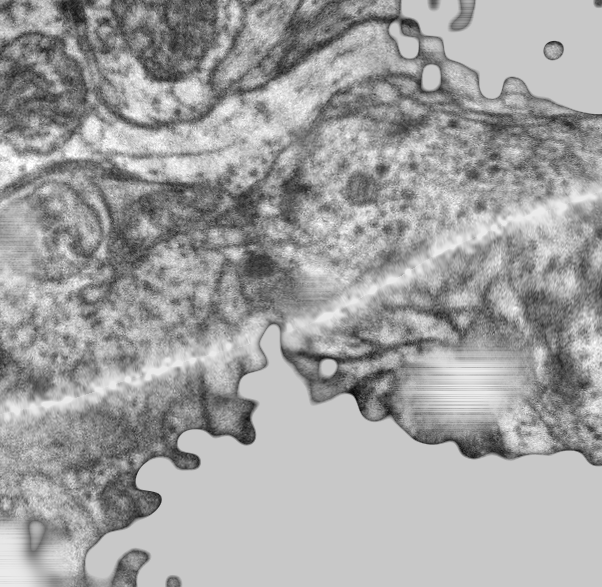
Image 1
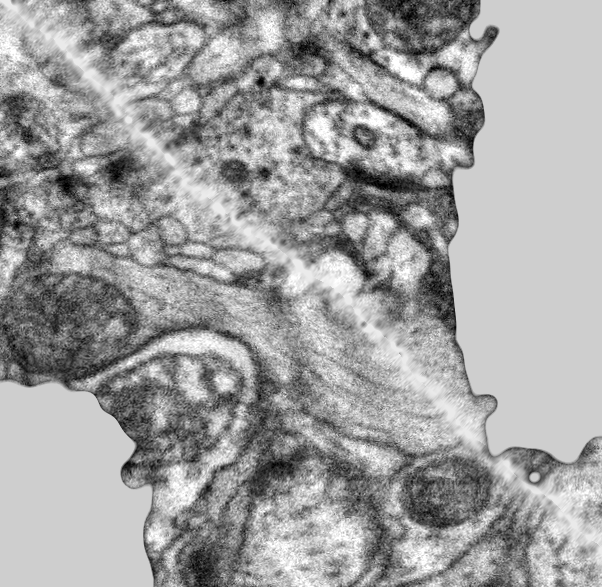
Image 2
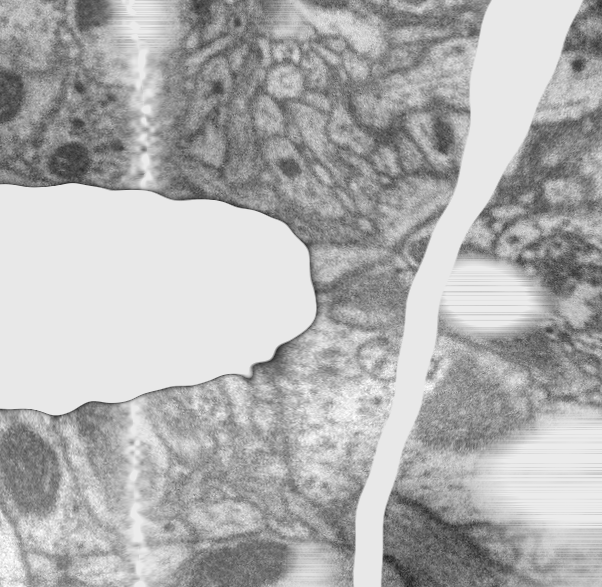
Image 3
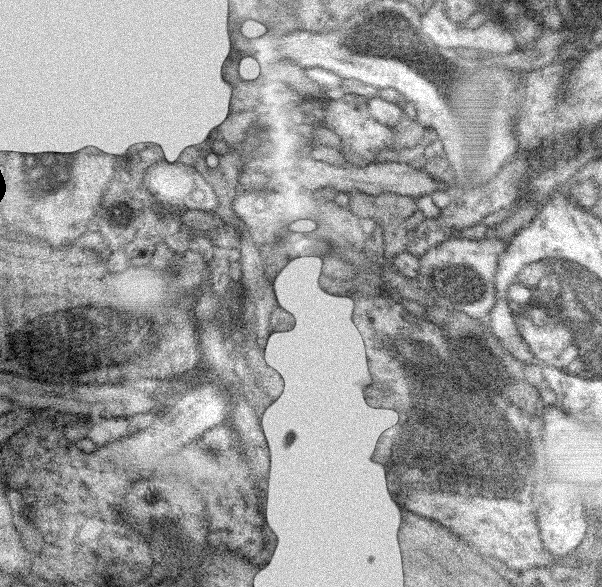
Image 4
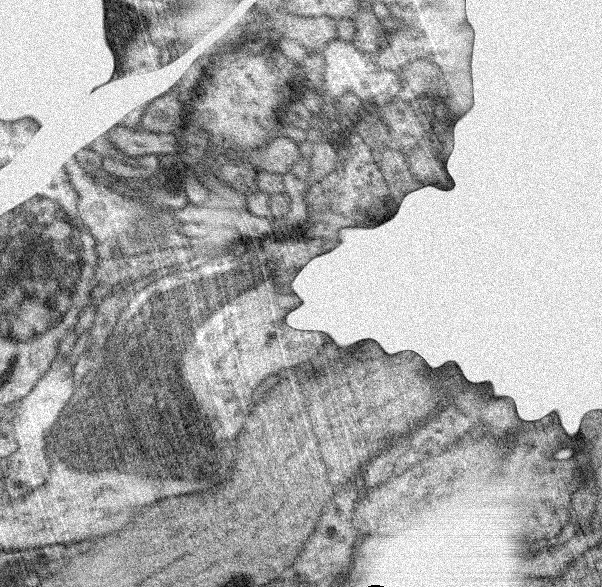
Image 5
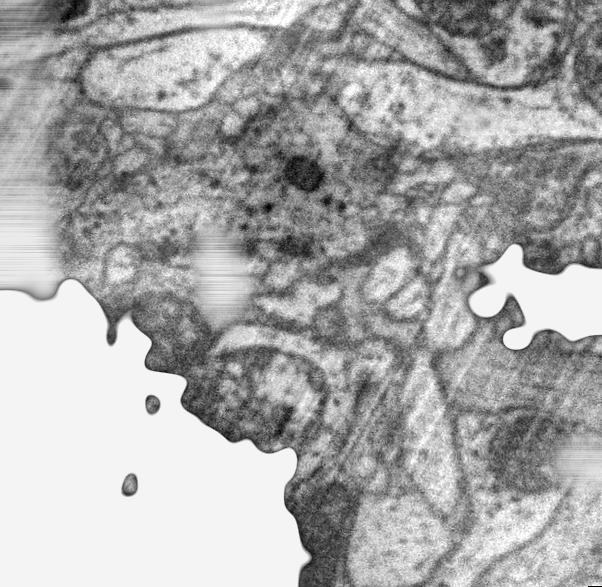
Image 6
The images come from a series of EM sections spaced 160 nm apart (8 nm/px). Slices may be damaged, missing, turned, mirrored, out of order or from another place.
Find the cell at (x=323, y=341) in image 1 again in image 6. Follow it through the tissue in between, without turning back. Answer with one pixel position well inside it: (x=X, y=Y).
(x=413, y=302)

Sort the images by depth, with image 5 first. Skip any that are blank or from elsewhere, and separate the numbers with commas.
5, 4, 3, 2, 6, 1

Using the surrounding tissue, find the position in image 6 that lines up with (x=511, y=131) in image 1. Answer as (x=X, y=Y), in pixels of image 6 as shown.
(x=146, y=137)

